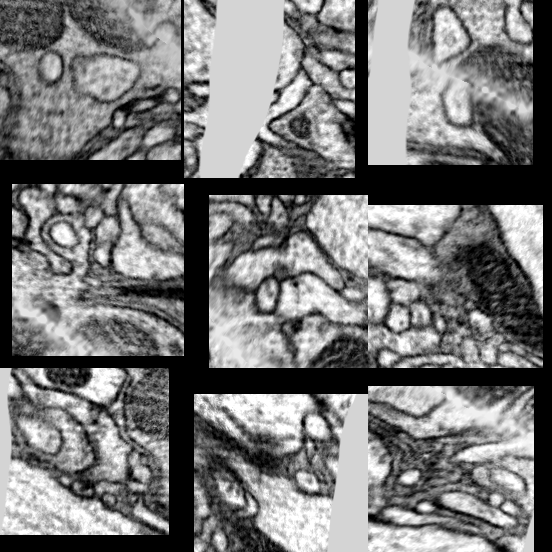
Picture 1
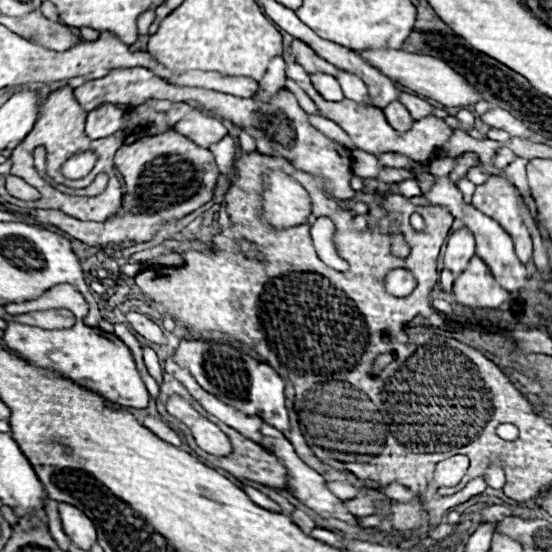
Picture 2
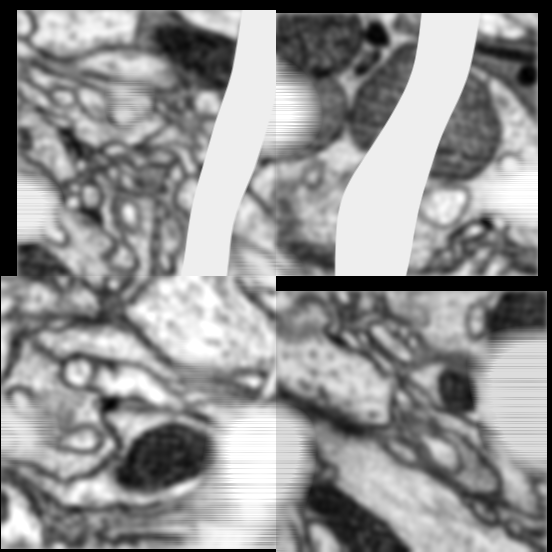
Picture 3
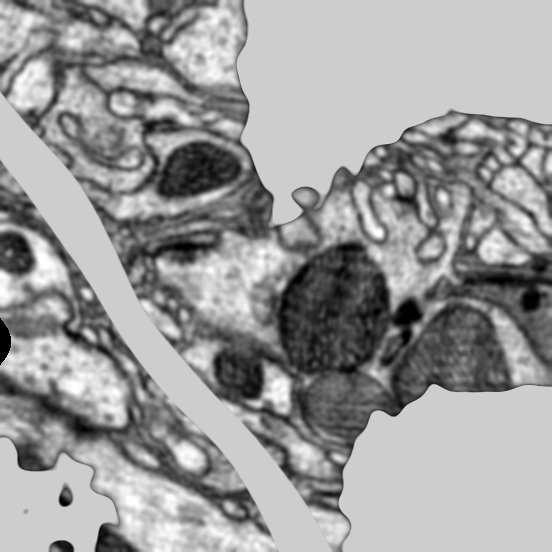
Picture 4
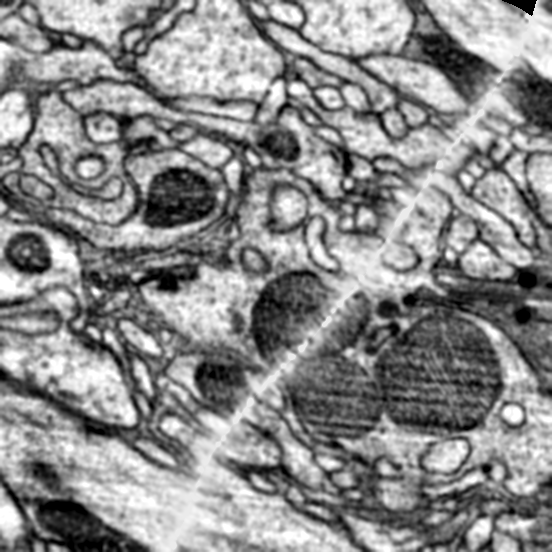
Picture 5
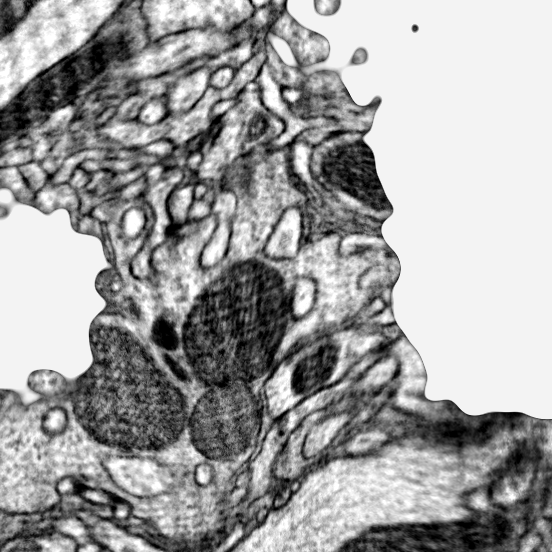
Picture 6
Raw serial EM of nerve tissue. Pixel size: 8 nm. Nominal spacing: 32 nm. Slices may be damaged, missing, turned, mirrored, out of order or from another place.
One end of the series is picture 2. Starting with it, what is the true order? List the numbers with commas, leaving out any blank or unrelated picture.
2, 5, 4, 3, 6, 1

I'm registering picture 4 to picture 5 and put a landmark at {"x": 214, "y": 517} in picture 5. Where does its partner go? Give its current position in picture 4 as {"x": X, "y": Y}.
{"x": 187, "y": 542}

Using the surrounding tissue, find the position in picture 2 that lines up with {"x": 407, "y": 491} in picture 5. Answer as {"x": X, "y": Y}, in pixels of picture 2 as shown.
{"x": 416, "y": 510}

